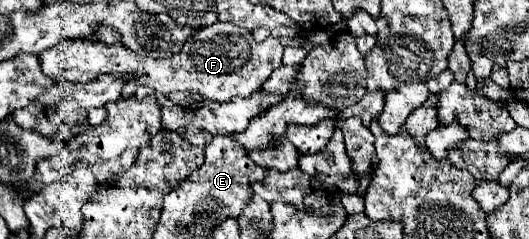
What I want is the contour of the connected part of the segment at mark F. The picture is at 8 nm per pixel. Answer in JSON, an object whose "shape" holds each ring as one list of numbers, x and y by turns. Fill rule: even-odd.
{"shape":[[214,22,194,32,194,36,190,36,182,50,170,60,156,60,151,56,140,56,120,44,110,46,82,38,62,40,54,48,46,48,40,54,40,60,42,70,54,82,90,82,100,74,136,74,138,84,146,84,160,94,182,90,200,94,202,98,216,102,226,102,232,98,248,98,252,92,258,92,272,70,282,64,282,52,282,44,272,36,264,42,256,42,252,34,240,26,234,26,230,22]]}

